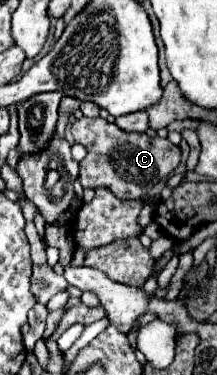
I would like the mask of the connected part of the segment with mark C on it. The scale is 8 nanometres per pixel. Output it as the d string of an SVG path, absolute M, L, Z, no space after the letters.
M104 118L76 120L72 124L72 136L74 142L86 148L86 158L80 162L82 188L96 190L104 186L110 188L110 192L120 200L144 196L160 180L166 180L168 174L172 174L172 170L180 164L180 148L168 138L148 138L146 134L122 132L116 124L106 122Z

